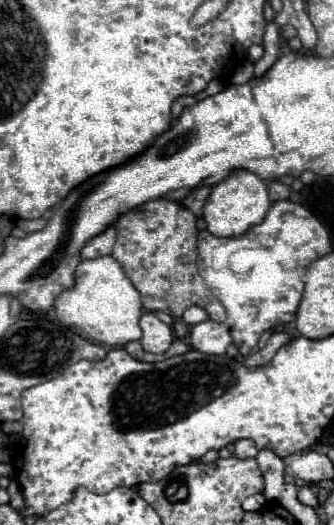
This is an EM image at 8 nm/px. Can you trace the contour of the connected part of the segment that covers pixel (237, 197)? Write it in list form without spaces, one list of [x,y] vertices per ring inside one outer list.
[[[245,169],[233,171],[225,181],[213,187],[205,207],[203,207],[203,217],[207,221],[207,231],[215,237],[237,237],[243,235],[249,227],[257,225],[263,221],[267,209],[271,205],[269,193],[267,193],[267,183],[261,181],[255,173],[249,173]]]

